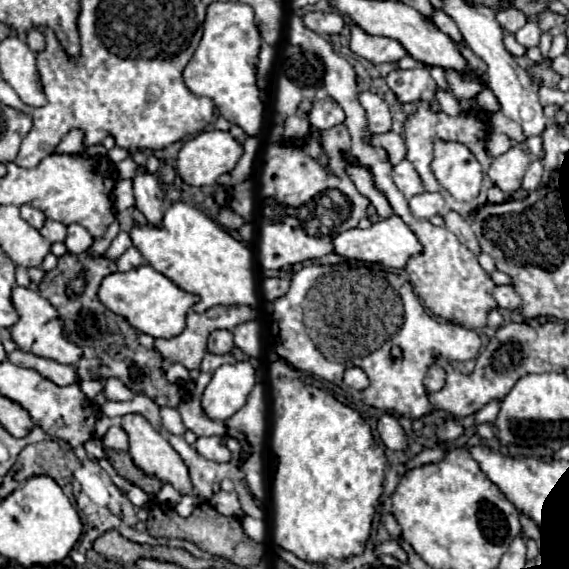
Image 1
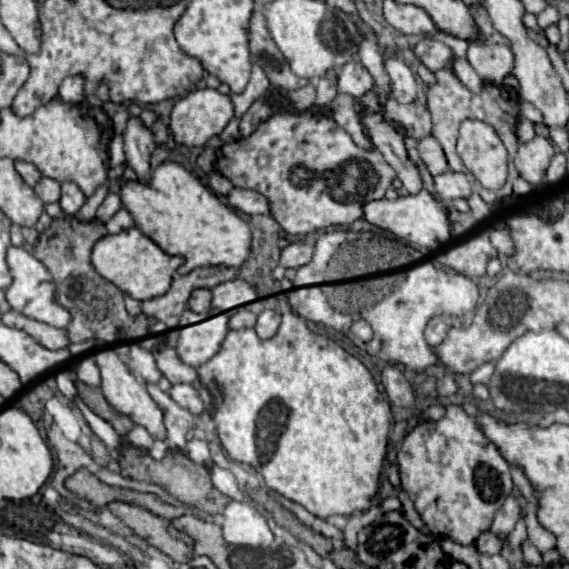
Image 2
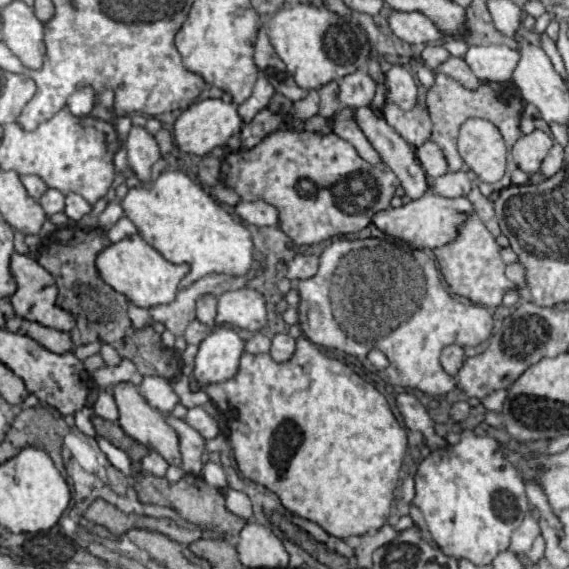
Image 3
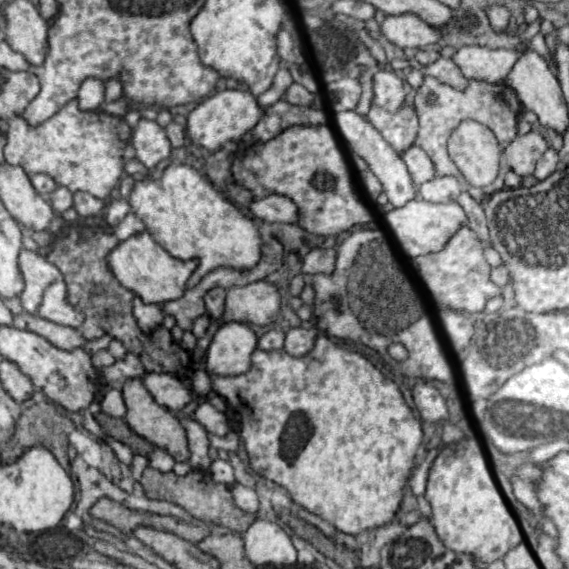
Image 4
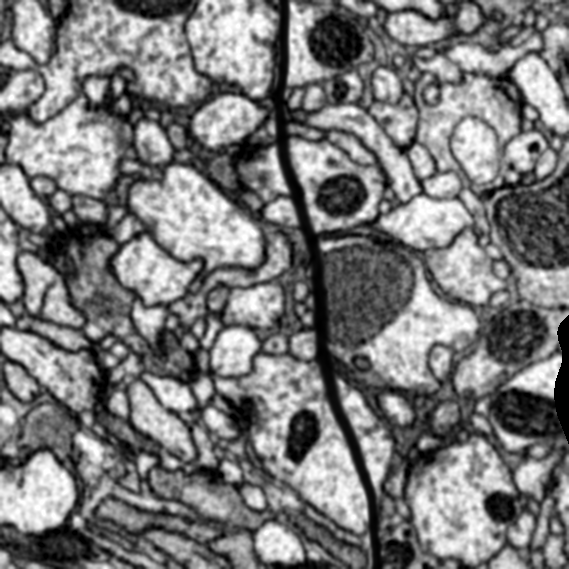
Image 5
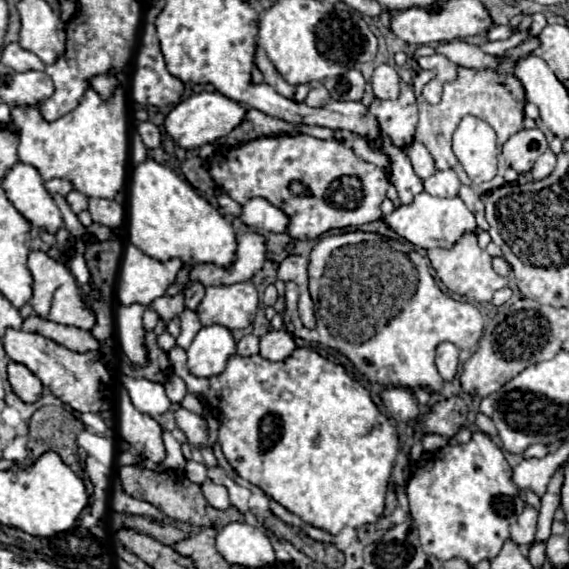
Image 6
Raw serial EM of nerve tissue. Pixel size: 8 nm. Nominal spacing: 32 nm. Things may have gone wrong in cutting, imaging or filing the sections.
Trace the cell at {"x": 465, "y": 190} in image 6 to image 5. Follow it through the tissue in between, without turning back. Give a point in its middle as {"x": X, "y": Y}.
{"x": 473, "y": 202}

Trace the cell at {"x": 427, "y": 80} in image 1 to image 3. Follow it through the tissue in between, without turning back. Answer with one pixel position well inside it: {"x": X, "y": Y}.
{"x": 434, "y": 55}

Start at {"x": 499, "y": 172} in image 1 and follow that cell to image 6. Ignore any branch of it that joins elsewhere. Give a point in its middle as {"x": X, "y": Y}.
{"x": 528, "y": 146}

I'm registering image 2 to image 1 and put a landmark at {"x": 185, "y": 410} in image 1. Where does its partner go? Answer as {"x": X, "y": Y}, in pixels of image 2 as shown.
{"x": 157, "y": 354}

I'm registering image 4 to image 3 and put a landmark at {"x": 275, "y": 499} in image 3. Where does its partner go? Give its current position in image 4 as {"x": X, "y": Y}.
{"x": 283, "y": 496}

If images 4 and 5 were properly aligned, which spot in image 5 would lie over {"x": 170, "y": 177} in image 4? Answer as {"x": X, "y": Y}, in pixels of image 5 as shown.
{"x": 172, "y": 179}

